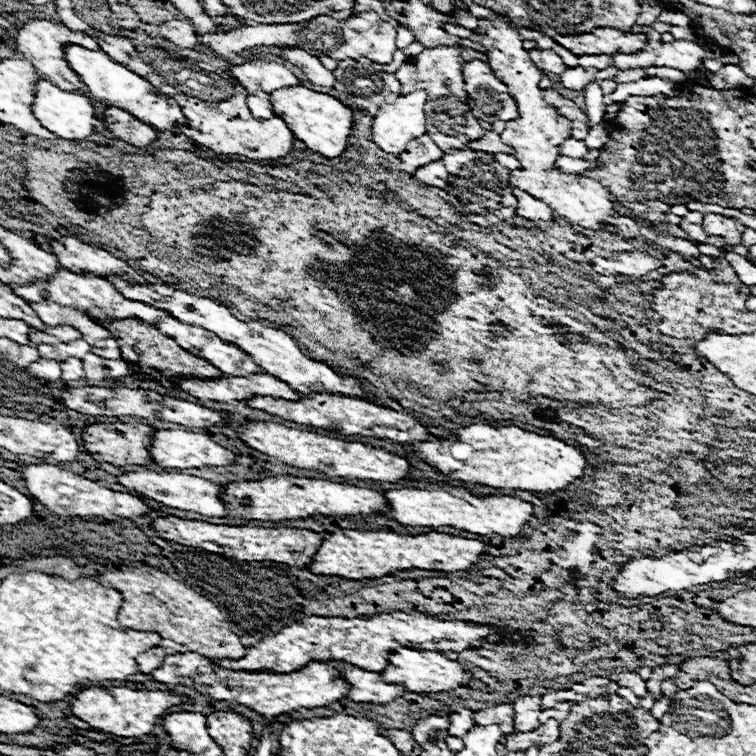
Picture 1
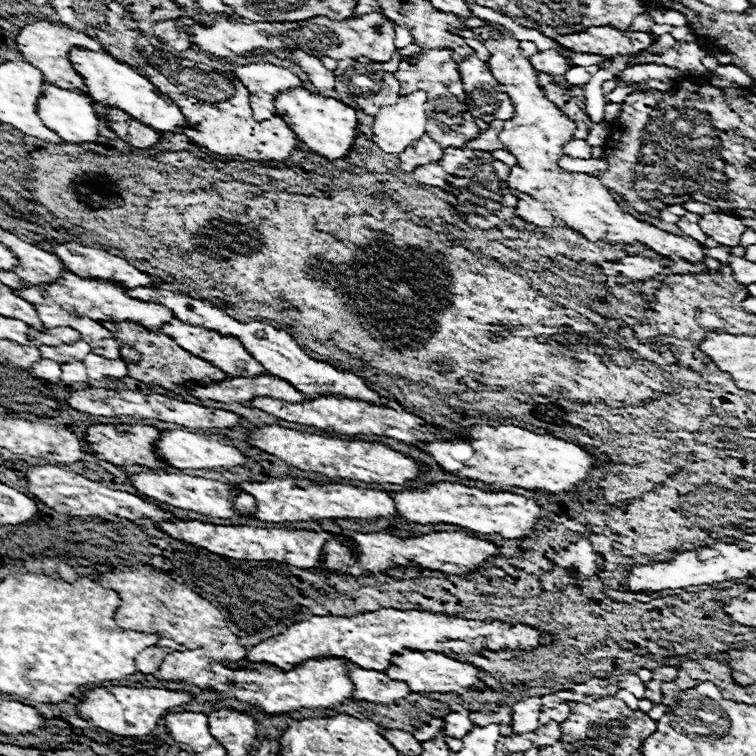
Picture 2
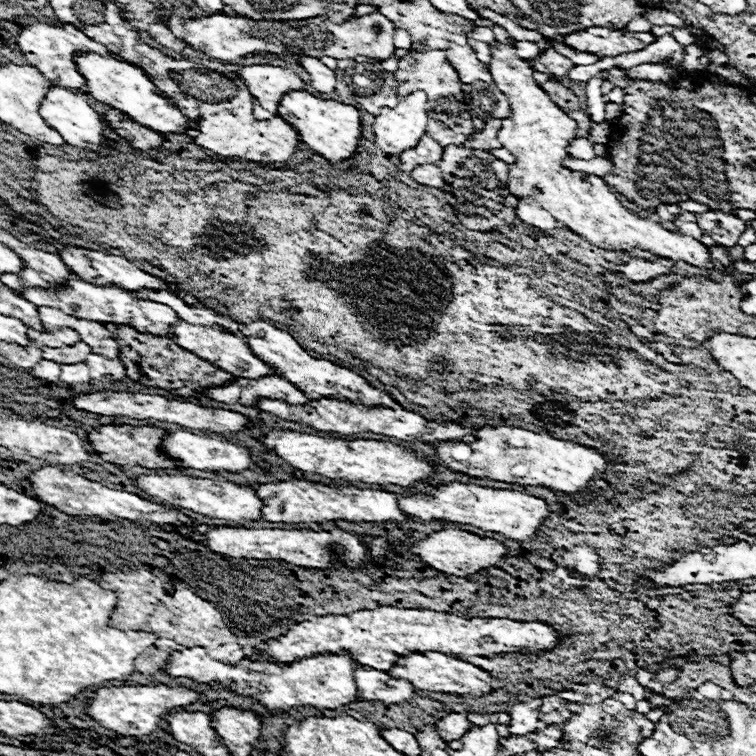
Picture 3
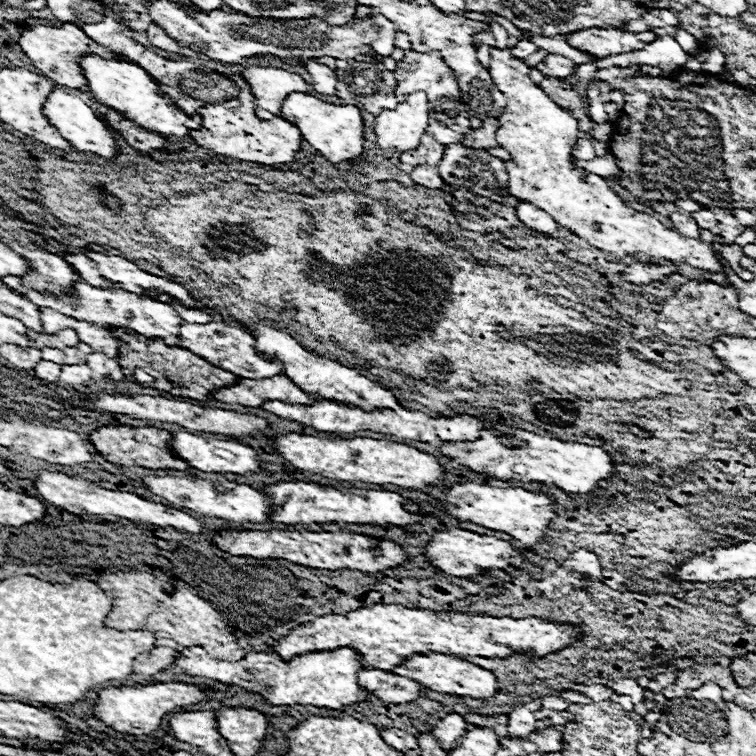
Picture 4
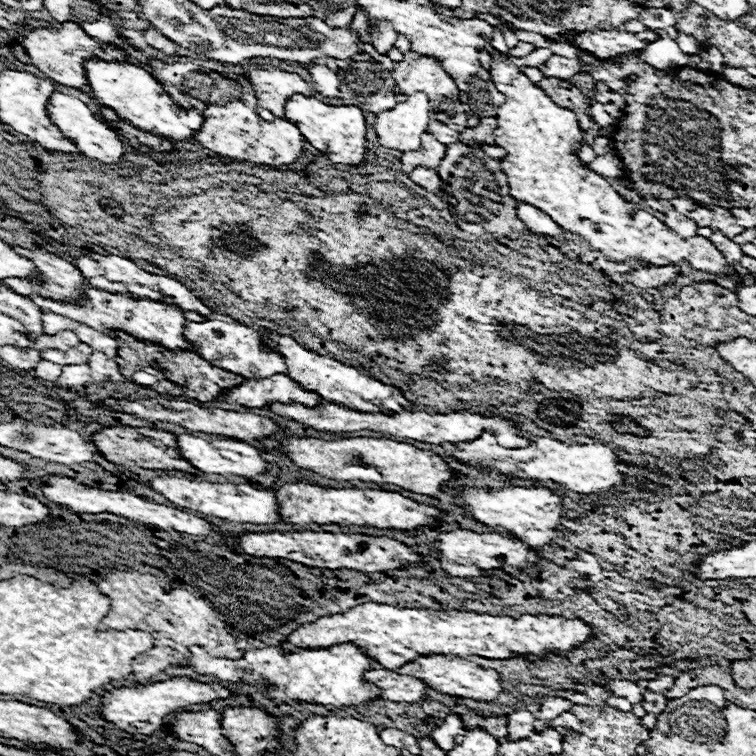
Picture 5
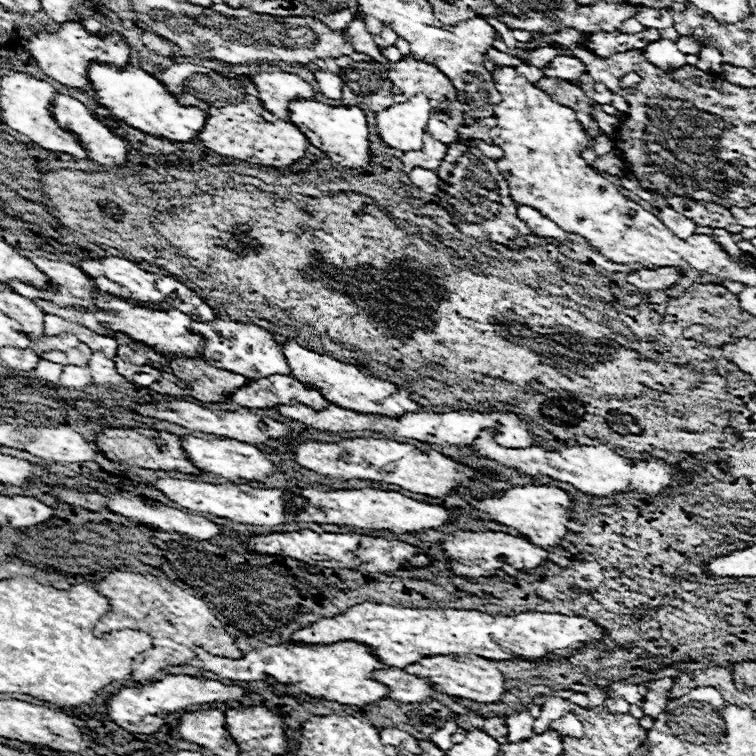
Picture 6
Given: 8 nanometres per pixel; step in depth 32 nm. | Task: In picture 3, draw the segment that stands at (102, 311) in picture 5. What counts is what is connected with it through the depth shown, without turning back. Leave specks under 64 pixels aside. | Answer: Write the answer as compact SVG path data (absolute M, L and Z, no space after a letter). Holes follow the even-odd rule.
M70 276L68 282L56 290L56 288L28 288L24 292L20 292L20 296L24 296L28 302L40 306L40 304L52 304L64 312L72 312L72 316L80 316L80 318L88 318L88 320L96 320L100 324L132 324L134 328L140 328L140 332L152 332L156 336L168 336L168 324L174 324L178 320L176 312L172 312L172 308L164 306L164 304L156 304L150 300L140 300L136 296L132 296L130 292L118 288L118 286L96 286L90 284L78 276Z

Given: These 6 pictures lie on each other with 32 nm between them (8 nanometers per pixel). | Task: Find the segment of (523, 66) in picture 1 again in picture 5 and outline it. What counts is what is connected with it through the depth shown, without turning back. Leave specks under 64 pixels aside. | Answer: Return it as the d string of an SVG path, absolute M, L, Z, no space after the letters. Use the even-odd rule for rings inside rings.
M496 50L492 54L490 74L496 88L506 96L506 104L498 108L494 140L508 152L508 158L502 160L502 170L508 176L512 198L540 208L564 230L582 236L610 260L638 260L652 266L688 264L702 272L736 276L732 266L710 240L702 236L680 238L658 218L644 210L636 210L632 202L626 202L606 178L584 168L576 158L576 150L584 142L584 136L574 112L554 104L550 96L528 80L522 66L506 62L504 54Z

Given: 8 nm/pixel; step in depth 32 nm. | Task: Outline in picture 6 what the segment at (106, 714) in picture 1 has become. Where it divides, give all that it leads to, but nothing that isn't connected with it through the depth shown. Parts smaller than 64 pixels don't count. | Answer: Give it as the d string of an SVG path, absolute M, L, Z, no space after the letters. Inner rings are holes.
M184 674L166 676L160 682L152 682L142 688L120 688L116 694L112 694L106 702L106 714L112 722L116 722L120 728L132 732L132 734L154 734L164 726L164 716L170 712L176 712L180 708L188 708L192 704L208 704L208 702L228 702L228 700L240 700L244 696L242 688L236 686L224 686L216 680L200 680Z

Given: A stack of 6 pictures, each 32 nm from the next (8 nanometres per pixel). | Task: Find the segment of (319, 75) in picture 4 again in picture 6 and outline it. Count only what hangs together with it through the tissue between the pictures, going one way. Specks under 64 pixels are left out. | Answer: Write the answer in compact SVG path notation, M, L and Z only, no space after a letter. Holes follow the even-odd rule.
M314 68L312 70L318 82L318 90L326 96L326 98L342 98L342 80L338 74L322 70L322 68Z

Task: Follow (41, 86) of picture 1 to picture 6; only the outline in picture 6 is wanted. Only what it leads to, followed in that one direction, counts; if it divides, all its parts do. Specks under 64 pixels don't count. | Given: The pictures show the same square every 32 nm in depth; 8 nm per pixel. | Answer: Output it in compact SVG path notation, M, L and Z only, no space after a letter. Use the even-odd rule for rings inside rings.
M56 94L54 102L52 102L52 116L64 130L70 130L72 134L76 134L80 138L84 150L88 152L88 156L92 160L98 160L102 166L118 166L118 164L126 162L126 156L128 156L126 142L120 140L110 128L106 128L80 100L66 96L66 94Z

